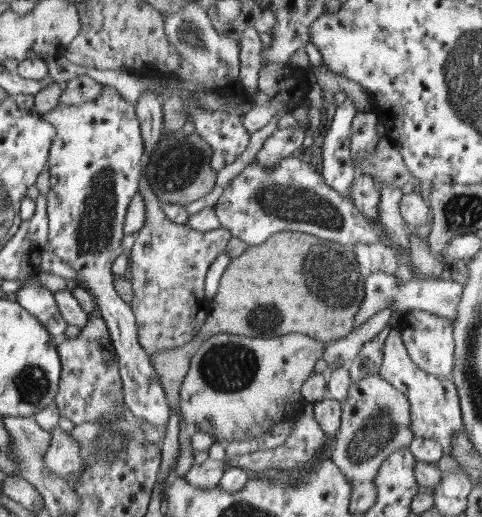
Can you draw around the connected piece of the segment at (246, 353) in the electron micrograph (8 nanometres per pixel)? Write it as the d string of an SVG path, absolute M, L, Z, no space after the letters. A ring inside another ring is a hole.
M299 332L272 339L247 338L227 333L213 335L210 339L207 339L207 341L204 341L200 346L200 349L194 354L194 357L191 358L190 368L181 384L180 411L182 415L185 415L185 421L187 421L187 423L193 423L193 425L197 426L197 432L210 433L211 435L214 435L216 441L219 442L243 441L245 439L260 437L268 432L272 426L283 421L287 405L293 405L293 393L295 393L296 388L299 389L301 383L313 373L313 368L317 365L317 361L322 359L323 351L329 345L330 343L321 343L321 341L313 339L313 336L303 335Z

